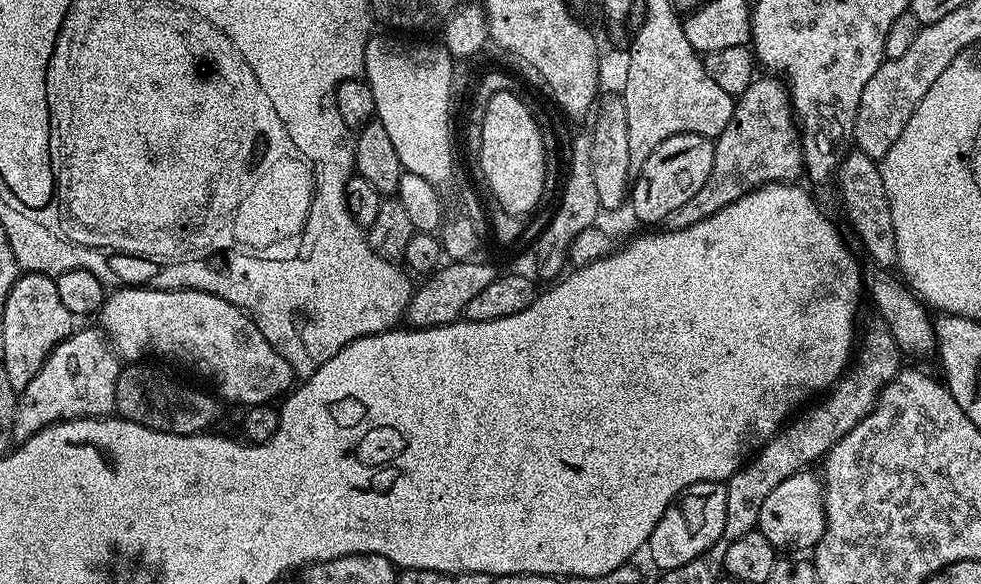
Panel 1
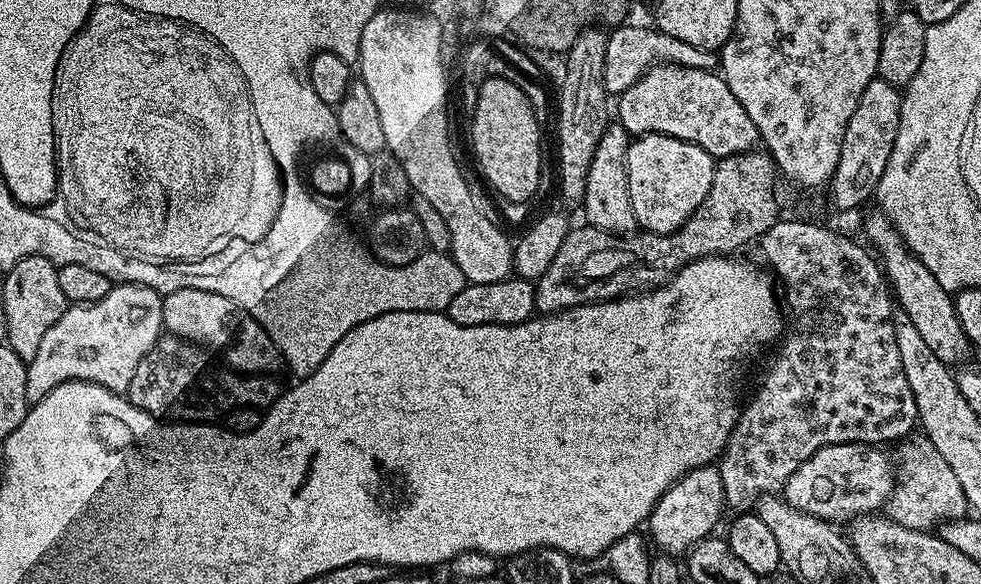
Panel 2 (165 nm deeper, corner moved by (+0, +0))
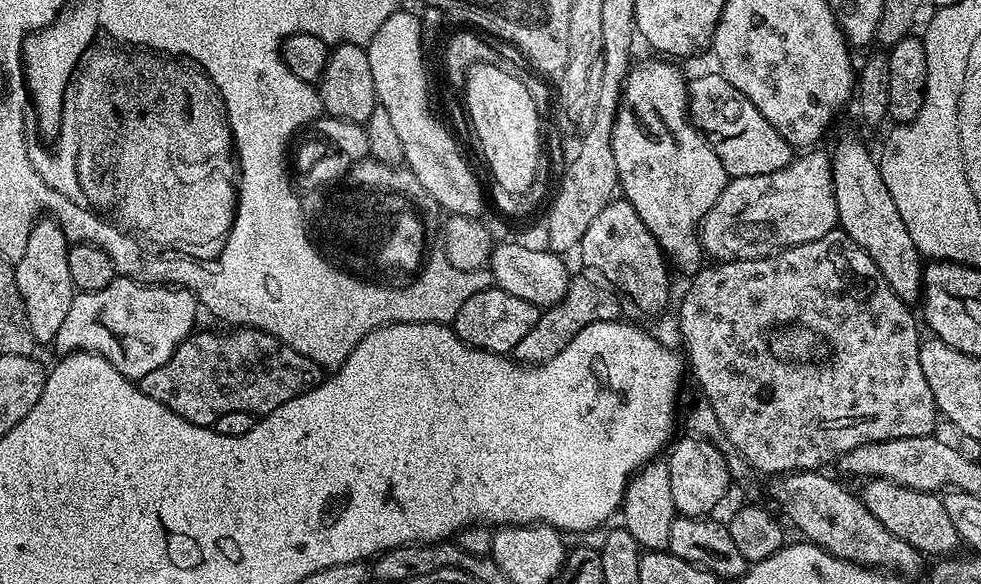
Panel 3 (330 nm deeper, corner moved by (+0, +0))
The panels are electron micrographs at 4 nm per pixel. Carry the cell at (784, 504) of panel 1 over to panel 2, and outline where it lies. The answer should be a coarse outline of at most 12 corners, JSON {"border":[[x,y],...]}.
{"border":[[831,444],[786,482],[794,510],[829,522],[875,513],[894,460]]}

